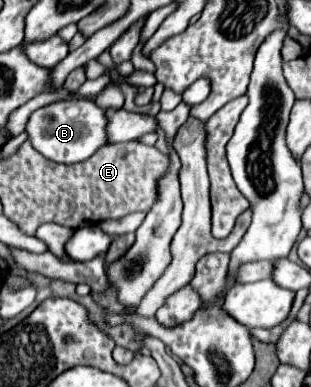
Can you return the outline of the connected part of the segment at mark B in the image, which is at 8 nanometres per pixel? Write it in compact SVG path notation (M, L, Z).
M59 100L49 106L43 106L35 110L27 122L27 134L35 150L39 150L49 160L61 162L61 164L77 164L81 160L87 160L107 142L105 134L105 110L99 108L91 100Z

